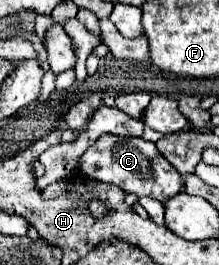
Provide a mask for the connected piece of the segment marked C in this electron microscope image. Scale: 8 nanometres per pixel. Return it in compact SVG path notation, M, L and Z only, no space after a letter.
M105 134L81 156L79 168L95 180L115 184L137 196L151 196L159 202L165 202L183 190L181 174L159 154L153 142L143 138L117 138L113 134Z

